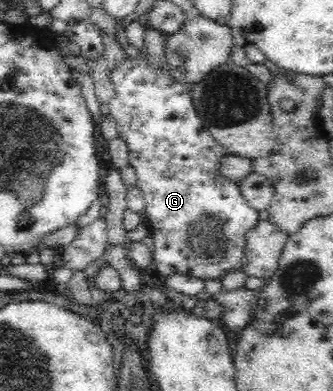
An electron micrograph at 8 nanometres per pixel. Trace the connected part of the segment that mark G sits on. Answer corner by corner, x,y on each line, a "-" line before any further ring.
145,41
136,48
135,55
123,51
119,63
107,68
107,78
115,92
108,107
119,132
118,138
125,142
128,165
135,171
136,187
145,201
141,213
149,221
148,233
154,243
153,263
161,277
182,275
187,279
221,280
247,265
247,234
259,223
259,211
249,204
239,181
223,172
227,150
203,128
192,100
191,86
170,75
166,58
156,67

